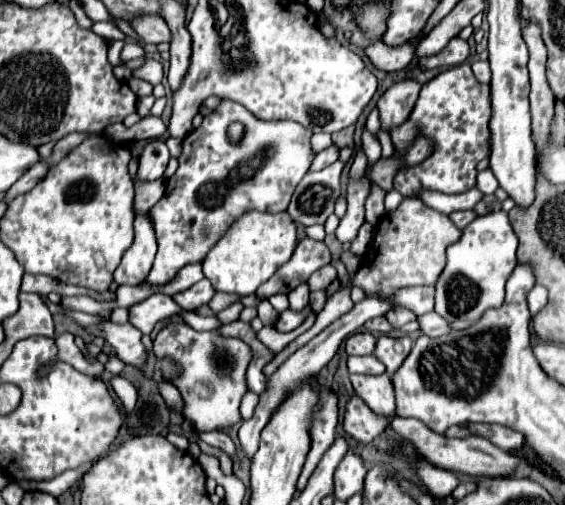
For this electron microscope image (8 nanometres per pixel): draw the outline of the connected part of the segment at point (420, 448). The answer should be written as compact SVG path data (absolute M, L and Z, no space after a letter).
M397 414L391 420L391 428L405 440L409 440L417 452L429 460L435 466L453 470L453 472L463 472L463 474L471 474L471 476L497 476L497 478L507 478L513 476L521 464L521 458L499 450L495 444L491 444L485 438L479 436L469 436L469 438L447 438L443 434L435 434L433 430L427 430L427 426L423 426L423 422L415 420L415 418L399 418Z

